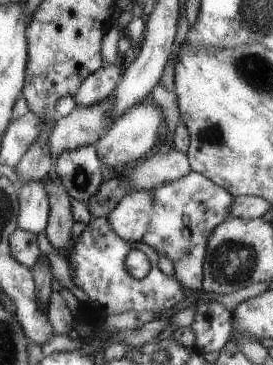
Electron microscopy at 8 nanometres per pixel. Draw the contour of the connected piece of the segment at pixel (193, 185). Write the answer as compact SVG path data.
M195 171L155 188L153 193L154 206L142 240L159 255L171 259L174 277L183 288L201 291L207 240L213 229L230 217L230 207L235 196Z

